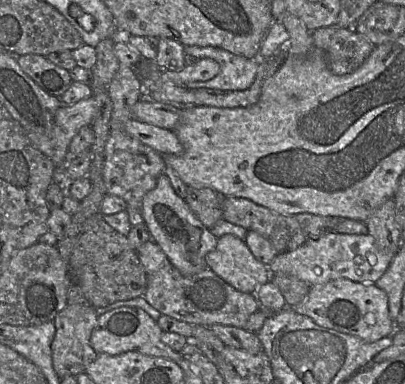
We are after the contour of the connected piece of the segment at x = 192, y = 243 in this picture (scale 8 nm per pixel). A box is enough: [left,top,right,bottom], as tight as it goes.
[140,174,218,276]

